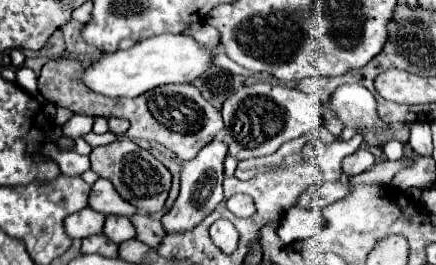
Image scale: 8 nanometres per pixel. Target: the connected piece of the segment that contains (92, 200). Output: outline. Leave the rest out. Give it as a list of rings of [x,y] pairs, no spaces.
[[[98,178],[92,184],[92,190],[88,194],[88,206],[104,216],[118,214],[118,216],[132,216],[136,208],[132,208],[126,200],[118,196],[118,192],[112,188],[112,184],[104,178]]]

